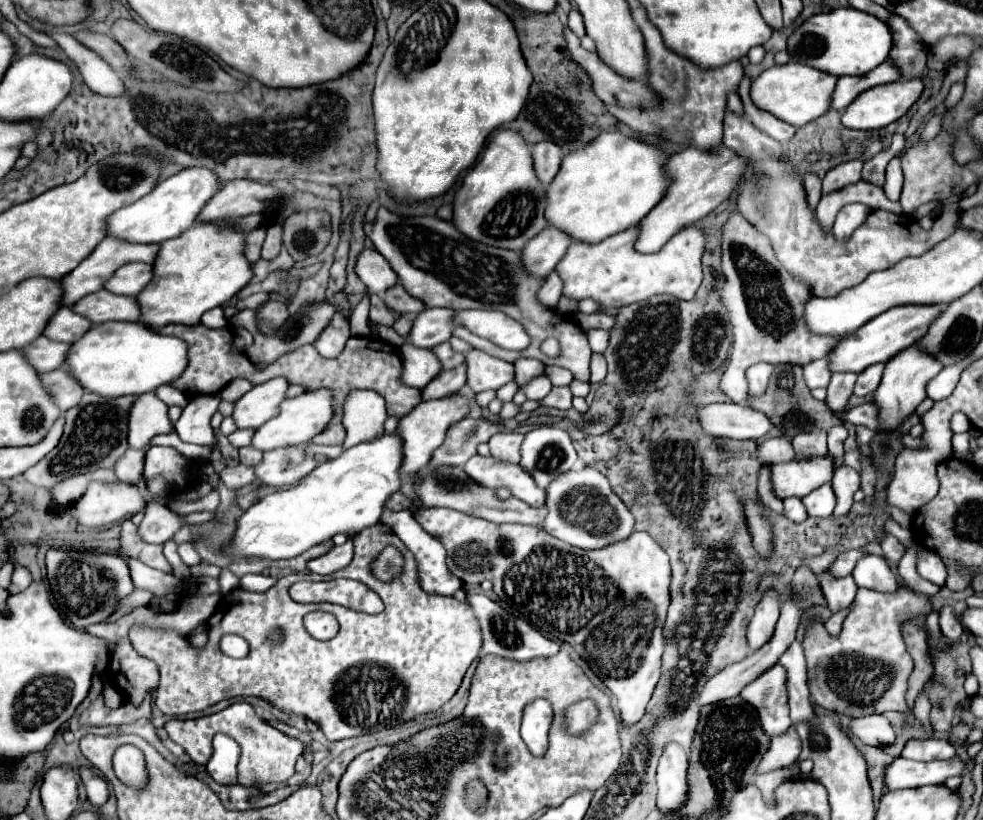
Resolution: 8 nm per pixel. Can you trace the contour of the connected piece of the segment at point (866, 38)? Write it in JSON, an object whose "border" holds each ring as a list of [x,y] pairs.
{"border":[[[852,7],[834,9],[828,13],[812,15],[802,25],[798,25],[788,37],[786,51],[790,53],[790,61],[810,65],[834,77],[864,75],[886,61],[890,51],[890,31],[882,21]]]}

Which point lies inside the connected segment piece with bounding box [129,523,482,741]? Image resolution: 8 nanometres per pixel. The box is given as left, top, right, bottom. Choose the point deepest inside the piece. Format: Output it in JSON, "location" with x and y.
{"location":[423,667]}

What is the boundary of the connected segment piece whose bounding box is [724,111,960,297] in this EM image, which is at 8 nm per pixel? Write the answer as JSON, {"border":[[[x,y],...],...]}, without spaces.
{"border":[[[726,111],[724,145],[730,147],[738,157],[746,159],[746,167],[736,187],[736,209],[754,229],[770,239],[778,263],[792,275],[794,281],[804,283],[812,295],[830,297],[846,287],[858,285],[872,271],[890,269],[904,257],[926,253],[936,245],[936,241],[944,241],[958,227],[958,203],[944,205],[930,231],[922,229],[910,215],[896,215],[876,209],[852,233],[852,237],[836,239],[832,231],[822,229],[816,211],[810,209],[802,175],[794,163],[786,161],[786,147],[782,143],[758,131],[746,117]]]}

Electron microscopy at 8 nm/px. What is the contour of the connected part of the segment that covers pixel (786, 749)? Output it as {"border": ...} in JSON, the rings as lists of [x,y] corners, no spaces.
{"border":[[[792,725],[788,731],[772,737],[770,749],[760,759],[760,765],[754,771],[754,775],[762,775],[762,773],[770,773],[770,771],[788,767],[796,761],[798,755],[800,755],[800,739],[798,739],[798,733],[794,731],[794,725]]]}

